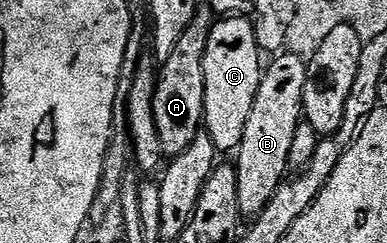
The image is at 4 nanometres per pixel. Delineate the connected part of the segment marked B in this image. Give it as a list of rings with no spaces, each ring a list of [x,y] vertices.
[[[284,52],[272,63],[267,63],[260,76],[260,87],[254,96],[254,108],[250,108],[250,120],[246,120],[246,132],[242,132],[239,150],[234,154],[238,176],[238,204],[241,215],[248,220],[270,204],[274,192],[285,181],[290,167],[290,144],[294,144],[294,132],[304,113],[304,89],[308,63],[295,52]]]

